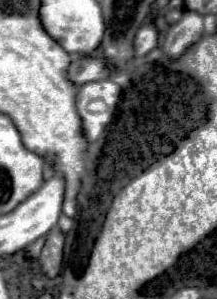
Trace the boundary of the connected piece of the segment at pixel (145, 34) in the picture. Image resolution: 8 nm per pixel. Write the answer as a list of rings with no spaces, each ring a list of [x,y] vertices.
[[[145,25],[145,27],[141,27],[139,31],[137,31],[137,35],[135,35],[135,39],[133,39],[133,49],[135,49],[135,59],[139,59],[139,57],[145,57],[155,45],[157,45],[157,41],[159,41],[159,31],[157,31],[157,27],[155,25]]]

